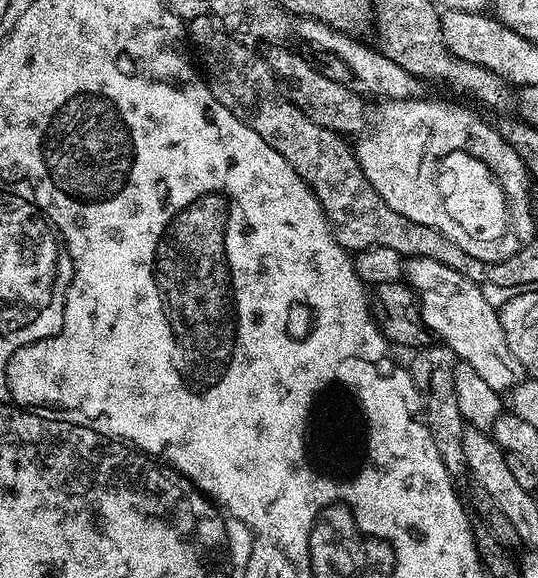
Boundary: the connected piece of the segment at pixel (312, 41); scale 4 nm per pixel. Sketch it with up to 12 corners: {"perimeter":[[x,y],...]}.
{"perimeter":[[297,18],[294,35],[350,65],[377,100],[419,99],[422,80],[379,49],[322,21]]}

